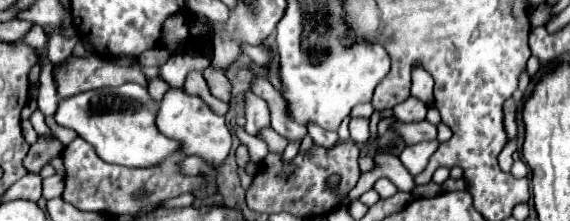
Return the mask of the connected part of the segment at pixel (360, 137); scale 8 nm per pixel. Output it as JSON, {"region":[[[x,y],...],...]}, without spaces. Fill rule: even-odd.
{"region":[[[354,117],[350,121],[350,139],[354,143],[366,143],[370,139],[370,119]]]}

